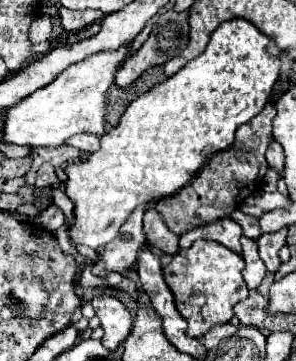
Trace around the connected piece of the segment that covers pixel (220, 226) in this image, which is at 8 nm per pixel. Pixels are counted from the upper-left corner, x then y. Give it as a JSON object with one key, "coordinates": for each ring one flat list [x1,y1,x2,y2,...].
{"coordinates":[[221,218,221,220,215,220,211,224,205,224,205,226,199,226,191,232,185,232,179,240,179,246,181,248,189,248,195,240,213,240,213,242,219,242,223,244,225,248,241,254,241,244,239,244,239,238,241,238,241,226,237,222,233,222,231,218]]}

